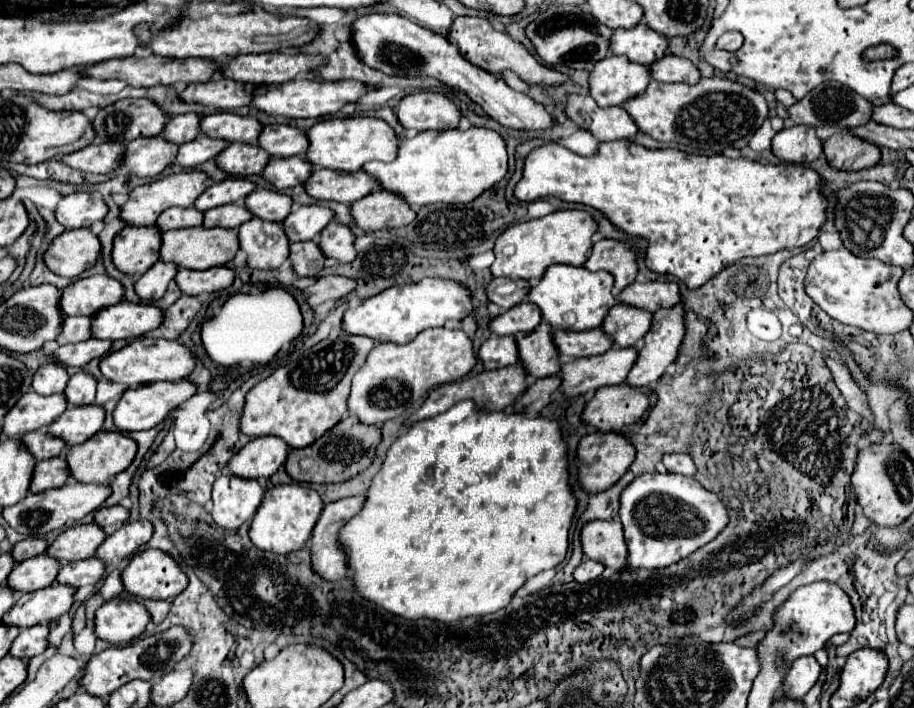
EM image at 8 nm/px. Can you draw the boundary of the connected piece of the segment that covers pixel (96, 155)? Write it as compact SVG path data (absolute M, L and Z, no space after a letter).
M103 142L103 144L89 144L83 150L73 154L65 154L61 162L69 168L79 172L93 172L93 174L111 174L117 170L117 162L121 162L121 146L119 142Z

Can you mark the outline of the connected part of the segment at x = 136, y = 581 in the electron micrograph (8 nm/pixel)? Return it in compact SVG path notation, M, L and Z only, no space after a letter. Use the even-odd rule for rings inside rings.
M143 550L121 572L125 592L145 600L169 600L187 586L179 564L161 550Z

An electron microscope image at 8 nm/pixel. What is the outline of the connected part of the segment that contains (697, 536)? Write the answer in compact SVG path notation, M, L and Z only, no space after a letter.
M641 474L633 482L627 484L627 488L619 496L619 518L623 524L625 532L625 542L627 542L627 564L631 568L665 568L671 566L673 562L679 562L681 558L689 556L693 550L703 546L705 542L711 542L727 522L725 506L723 502L713 496L709 490L705 490L695 478L683 476L683 474Z

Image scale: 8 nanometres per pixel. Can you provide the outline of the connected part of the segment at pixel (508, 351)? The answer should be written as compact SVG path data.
M491 336L481 344L479 358L485 370L517 364L517 344L513 342L513 336Z

